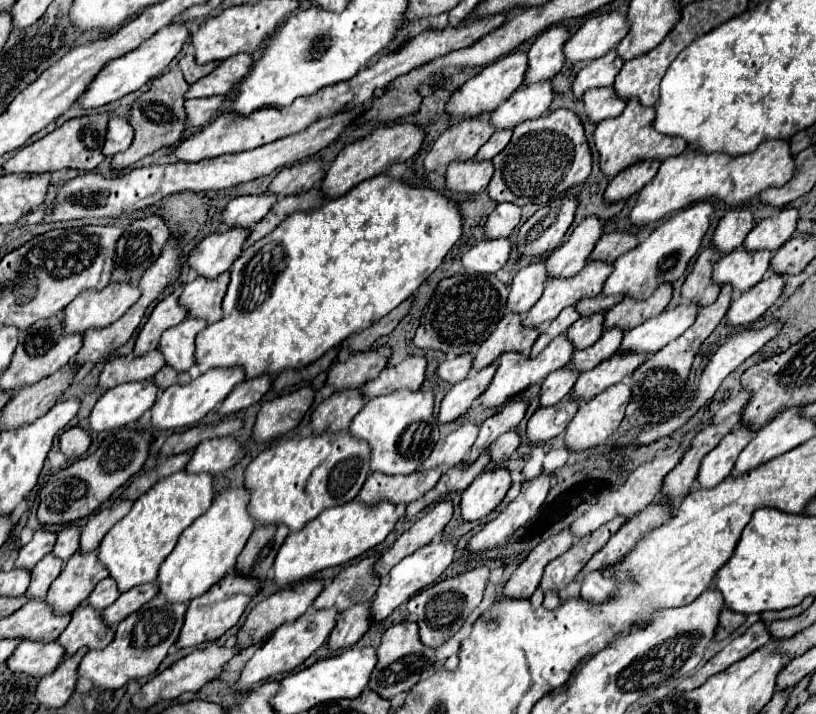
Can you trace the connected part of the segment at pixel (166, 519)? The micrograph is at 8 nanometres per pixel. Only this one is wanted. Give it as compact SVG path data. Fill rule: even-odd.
M187 470L175 472L159 480L149 492L135 500L131 512L119 520L99 544L99 560L109 568L121 592L133 586L155 582L159 566L173 552L181 532L207 508L215 498L213 476L193 474Z

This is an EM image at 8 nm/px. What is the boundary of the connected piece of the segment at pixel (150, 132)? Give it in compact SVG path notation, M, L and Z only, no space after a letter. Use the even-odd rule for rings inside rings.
M171 68L169 72L153 78L151 88L145 94L141 94L131 106L131 116L127 122L131 124L135 136L133 136L131 146L125 152L113 156L113 168L119 168L119 170L127 168L127 166L135 164L137 160L141 160L143 156L153 154L159 148L179 144L181 134L185 130L185 124L183 124L183 102L185 102L183 92L187 92L187 88L189 88L189 84L185 82L179 68Z

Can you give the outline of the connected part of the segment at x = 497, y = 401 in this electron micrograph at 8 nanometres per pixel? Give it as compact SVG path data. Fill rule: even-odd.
M559 334L557 338L553 338L553 340L547 344L547 348L545 348L539 356L535 356L535 358L531 358L529 354L503 352L503 354L499 356L499 368L497 368L495 378L491 380L489 388L481 394L481 404L483 404L485 408L495 408L495 406L501 406L505 400L509 400L511 396L519 394L519 392L521 392L521 390L525 390L529 384L543 382L547 374L551 374L553 370L563 368L563 366L571 360L573 352L575 352L575 348L573 348L571 340L567 338L567 334Z

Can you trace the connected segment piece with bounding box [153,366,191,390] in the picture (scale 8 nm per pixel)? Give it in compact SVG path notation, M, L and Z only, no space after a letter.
M163 366L163 370L157 372L153 380L163 390L163 388L169 388L171 384L187 384L191 378L187 372L175 372L175 368L171 366Z

